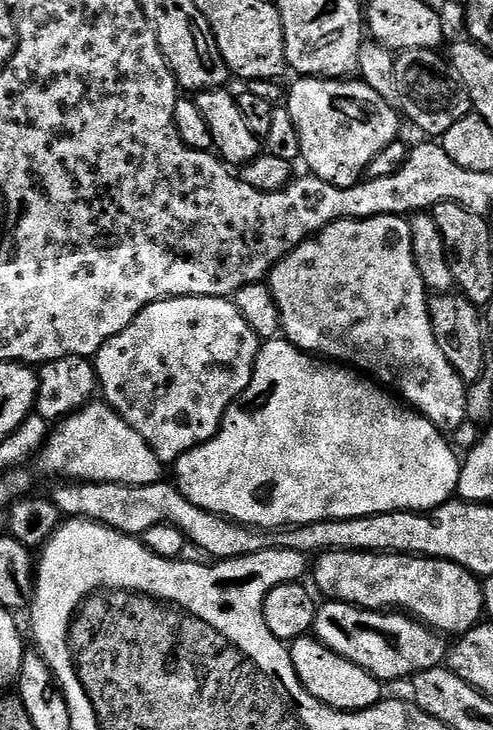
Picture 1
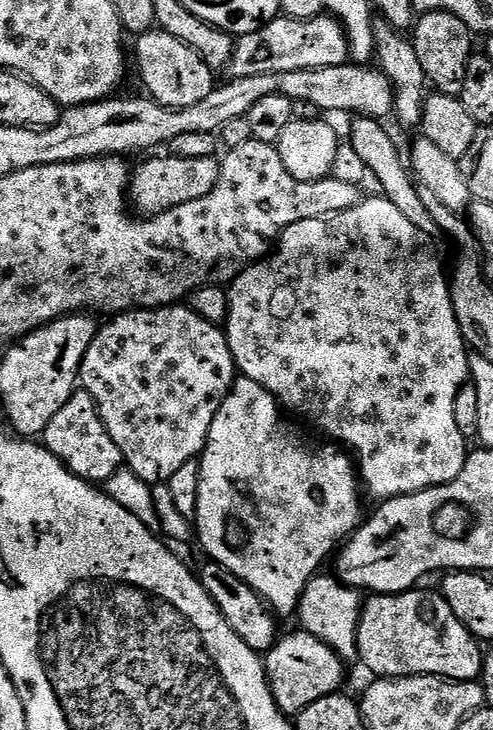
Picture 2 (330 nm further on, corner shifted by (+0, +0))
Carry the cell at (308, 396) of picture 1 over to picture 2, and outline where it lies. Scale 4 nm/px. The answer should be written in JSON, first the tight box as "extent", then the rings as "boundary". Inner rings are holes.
{"extent":[194,378,362,618],"boundary":[[[238,378],[233,382],[228,396],[218,410],[218,414],[214,414],[214,422],[210,426],[210,434],[208,435],[208,444],[198,457],[200,485],[198,486],[198,510],[194,517],[194,532],[198,540],[200,536],[201,546],[208,551],[207,559],[222,565],[226,570],[230,570],[230,574],[238,574],[238,578],[242,578],[242,582],[249,584],[264,599],[264,603],[272,609],[273,613],[280,618],[290,615],[291,612],[293,615],[299,609],[300,596],[312,581],[312,577],[321,571],[320,563],[328,555],[331,557],[337,551],[341,541],[351,536],[362,523],[362,515],[360,516],[362,484],[358,479],[358,469],[353,457],[343,447],[337,446],[335,443],[315,444],[314,441],[307,440],[287,418],[289,419],[282,411],[281,405],[266,389],[258,386],[258,382],[243,378]]]}

